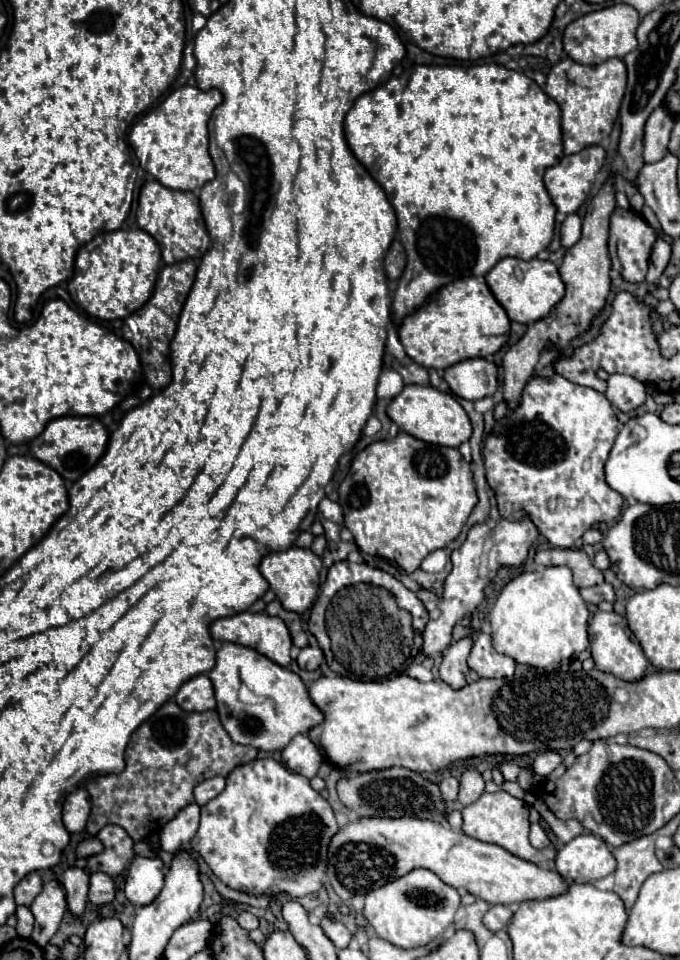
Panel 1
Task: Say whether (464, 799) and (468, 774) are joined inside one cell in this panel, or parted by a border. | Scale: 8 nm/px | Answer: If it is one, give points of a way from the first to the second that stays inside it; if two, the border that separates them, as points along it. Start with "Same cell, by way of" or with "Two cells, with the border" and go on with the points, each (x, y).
Same cell, by way of (468, 787)

